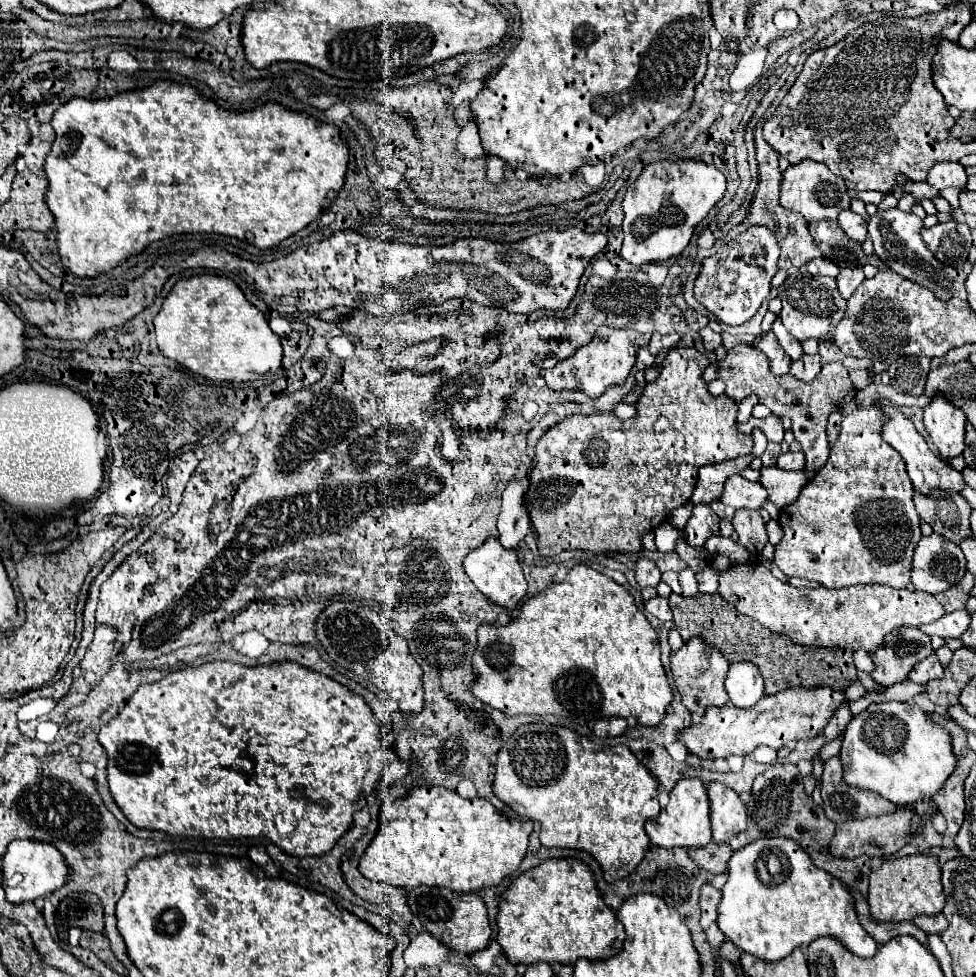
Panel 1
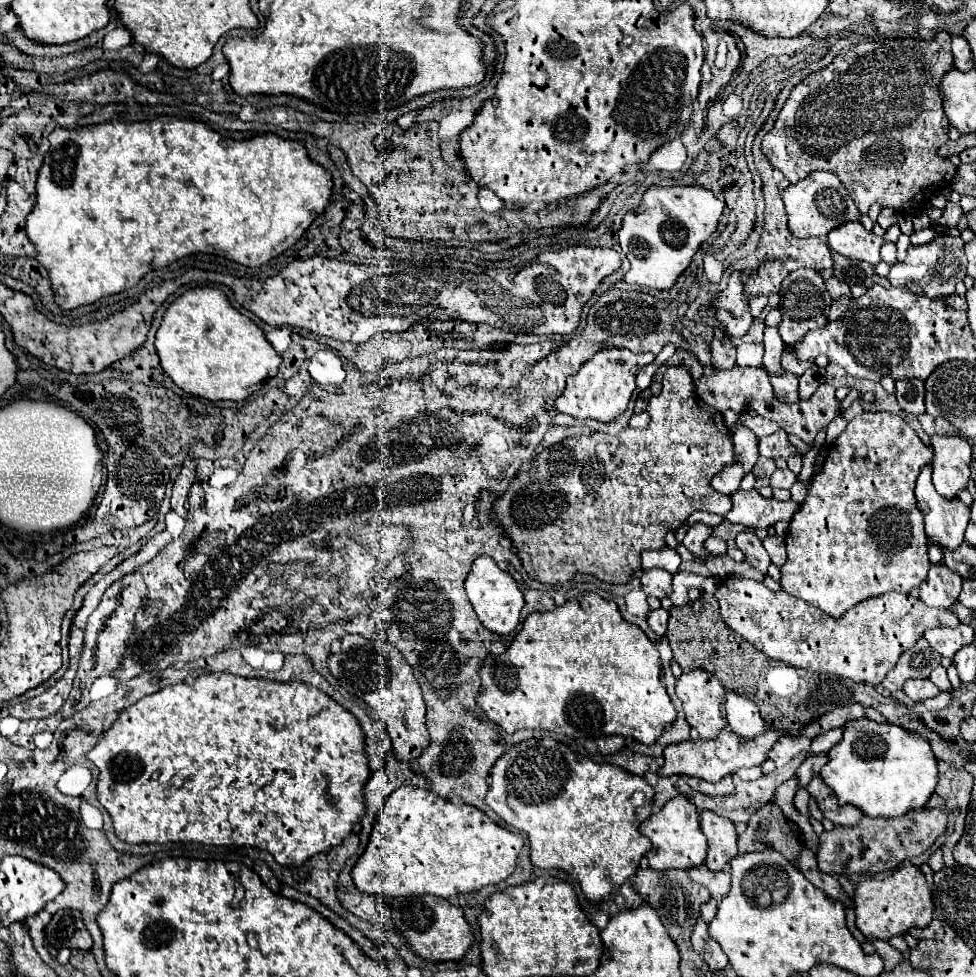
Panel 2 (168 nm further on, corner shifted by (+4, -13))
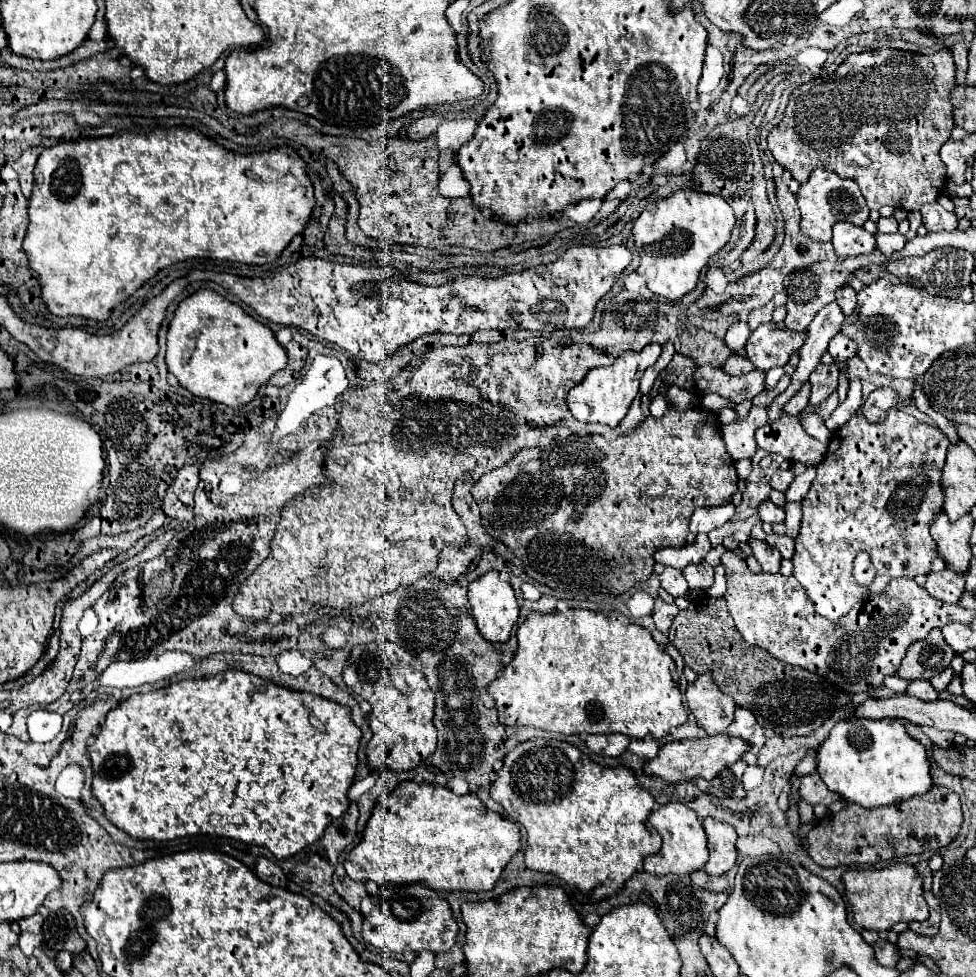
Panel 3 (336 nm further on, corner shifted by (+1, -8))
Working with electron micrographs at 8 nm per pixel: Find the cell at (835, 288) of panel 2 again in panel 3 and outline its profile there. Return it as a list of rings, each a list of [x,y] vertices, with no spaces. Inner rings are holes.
[[[850,285],[842,287],[842,291],[838,291],[838,295],[836,295],[836,303],[840,305],[844,315],[852,315],[854,307],[856,307],[856,291]]]

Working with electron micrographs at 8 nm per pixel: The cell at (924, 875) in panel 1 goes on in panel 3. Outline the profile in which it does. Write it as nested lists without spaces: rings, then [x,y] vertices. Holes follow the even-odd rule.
[[[896,863],[880,871],[848,869],[842,873],[842,885],[844,885],[844,897],[852,907],[854,921],[864,929],[888,931],[898,921],[910,923],[910,921],[928,919],[928,907],[922,897],[922,877],[914,871],[912,865]]]

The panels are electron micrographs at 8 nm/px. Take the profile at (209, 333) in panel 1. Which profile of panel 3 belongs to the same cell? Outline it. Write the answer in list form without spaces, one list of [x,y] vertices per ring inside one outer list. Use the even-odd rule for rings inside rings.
[[[200,289],[186,297],[168,329],[168,371],[192,395],[224,403],[232,409],[250,403],[260,385],[288,363],[284,347],[278,345],[274,333],[246,315],[240,305],[222,299],[212,289]]]

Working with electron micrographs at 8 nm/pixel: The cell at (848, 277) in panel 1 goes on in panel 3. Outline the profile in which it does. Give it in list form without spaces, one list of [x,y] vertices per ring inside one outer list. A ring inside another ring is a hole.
[[[834,301],[826,307],[822,307],[818,311],[816,319],[812,319],[812,323],[808,327],[808,339],[806,339],[806,343],[802,345],[802,351],[800,351],[800,363],[798,363],[796,371],[792,373],[792,381],[790,381],[788,389],[772,401],[768,421],[776,421],[776,419],[782,417],[786,401],[790,397],[794,397],[800,391],[800,387],[808,381],[810,373],[820,363],[822,353],[828,349],[830,339],[840,331],[842,321],[844,321],[844,315],[842,315],[840,307]]]

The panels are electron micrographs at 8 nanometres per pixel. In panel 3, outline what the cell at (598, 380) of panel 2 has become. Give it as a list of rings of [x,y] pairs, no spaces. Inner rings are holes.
[[[650,343],[638,353],[624,351],[614,361],[614,365],[592,369],[586,375],[586,379],[582,383],[578,383],[576,387],[572,387],[566,395],[566,401],[568,401],[568,407],[570,407],[572,415],[582,423],[606,423],[610,427],[616,427],[626,417],[634,397],[638,395],[638,385],[640,385],[640,379],[642,379],[644,371],[652,363],[656,363],[658,357],[660,357],[660,345]]]

